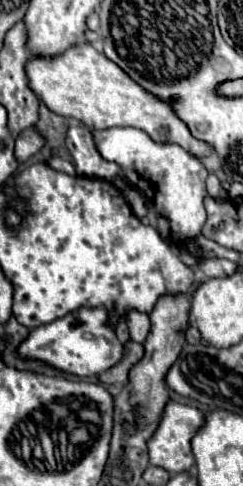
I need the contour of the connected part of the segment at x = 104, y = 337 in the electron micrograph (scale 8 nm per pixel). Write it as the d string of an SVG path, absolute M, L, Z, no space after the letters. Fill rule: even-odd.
M81 308L63 318L57 318L51 324L33 328L29 336L17 348L19 358L23 360L41 360L51 368L61 372L87 378L99 376L111 366L115 366L123 356L123 346L115 336L115 330L107 326L107 312L101 308ZM91 334L91 338L87 338Z

